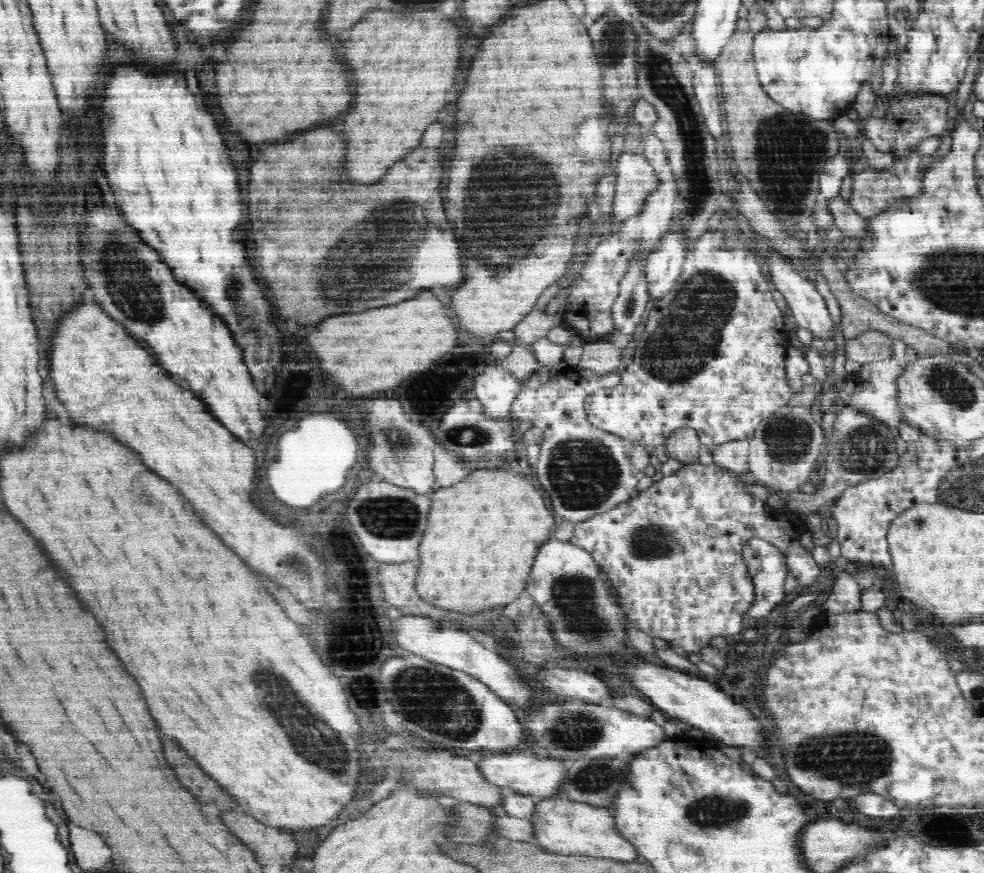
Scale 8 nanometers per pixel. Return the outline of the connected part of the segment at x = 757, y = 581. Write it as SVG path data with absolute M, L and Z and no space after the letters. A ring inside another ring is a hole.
M750 538L750 540L747 540L742 545L742 557L746 571L751 576L751 586L753 587L751 606L746 614L757 622L758 619L764 618L768 612L772 612L774 606L780 604L782 598L786 595L784 580L788 576L787 558L780 552L779 548L762 538Z

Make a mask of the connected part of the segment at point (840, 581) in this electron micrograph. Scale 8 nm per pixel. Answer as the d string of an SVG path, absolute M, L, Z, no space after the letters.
M850 570L835 574L831 593L820 606L822 612L842 614L861 610L862 591L856 583L854 573Z

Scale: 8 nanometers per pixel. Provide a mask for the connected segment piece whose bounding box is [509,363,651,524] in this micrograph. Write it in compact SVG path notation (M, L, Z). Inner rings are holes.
M558 363L554 366L538 368L532 376L521 381L519 394L512 403L509 416L517 424L519 422L530 422L534 428L540 428L543 440L539 443L540 453L536 466L536 476L544 492L551 500L552 510L557 516L578 524L589 520L590 517L599 516L600 513L614 508L618 504L629 500L636 488L636 484L644 478L644 469L650 466L650 454L642 445L627 441L621 436L607 433L605 430L596 428L587 417L585 412L585 400L587 396L604 388L612 388L620 384L621 375L611 372L605 375L582 369L579 366L570 366Z

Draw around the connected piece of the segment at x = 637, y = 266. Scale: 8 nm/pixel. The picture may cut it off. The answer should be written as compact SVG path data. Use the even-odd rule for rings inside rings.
M632 259L624 280L620 280L620 293L611 306L610 316L618 332L632 335L636 326L643 324L642 316L652 302L647 287L645 261Z

